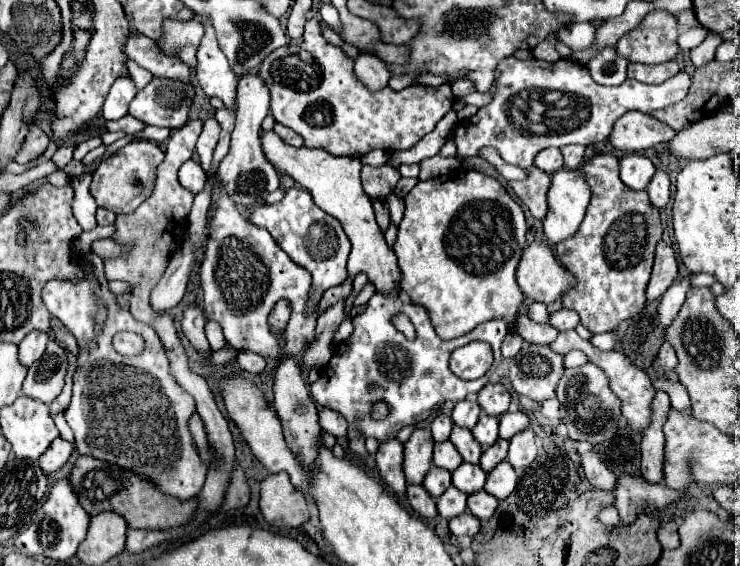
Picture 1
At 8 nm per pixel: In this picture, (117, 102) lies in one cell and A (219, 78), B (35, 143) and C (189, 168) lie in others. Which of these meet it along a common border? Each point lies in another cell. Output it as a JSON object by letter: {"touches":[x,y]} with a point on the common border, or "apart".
{"A":"apart","B":"apart","C":"apart"}

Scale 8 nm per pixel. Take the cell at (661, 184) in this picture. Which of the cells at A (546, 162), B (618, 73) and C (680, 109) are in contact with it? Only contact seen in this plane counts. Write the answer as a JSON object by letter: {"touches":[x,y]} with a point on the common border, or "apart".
{"A":"apart","B":"apart","C":"apart"}

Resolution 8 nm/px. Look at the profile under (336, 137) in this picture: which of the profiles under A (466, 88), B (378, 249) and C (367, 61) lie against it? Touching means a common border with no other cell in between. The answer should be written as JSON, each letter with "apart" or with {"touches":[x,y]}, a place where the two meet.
{"A":{"touches":[451,91]},"B":{"touches":[331,153]},"C":{"touches":[362,81]}}

